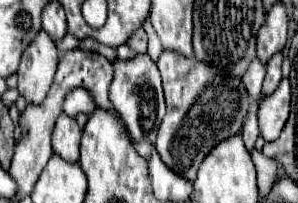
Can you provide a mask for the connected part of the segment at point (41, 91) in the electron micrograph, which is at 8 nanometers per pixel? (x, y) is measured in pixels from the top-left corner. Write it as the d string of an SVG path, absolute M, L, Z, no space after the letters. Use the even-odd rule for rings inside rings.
M39 32L35 44L27 48L19 64L17 90L27 104L41 104L49 92L49 86L55 76L59 54L47 32Z

